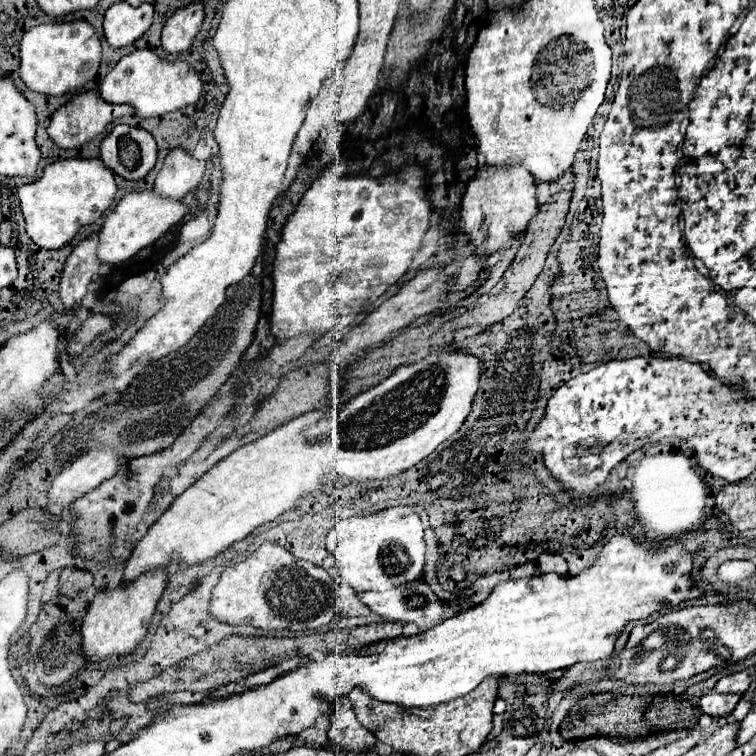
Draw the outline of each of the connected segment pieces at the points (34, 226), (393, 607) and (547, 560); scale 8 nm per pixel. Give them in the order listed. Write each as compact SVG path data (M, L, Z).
M67 158L47 164L41 178L23 184L17 190L19 206L25 216L25 230L29 238L47 250L59 250L87 224L101 218L113 204L117 186L115 174L99 158Z
M423 580L407 582L407 584L403 584L403 586L399 586L399 588L391 588L391 590L387 590L387 592L359 592L357 598L359 598L367 608L371 608L375 614L379 614L381 618L385 618L385 620L389 620L389 622L403 622L403 624L413 622L413 624L419 626L419 630L429 630L429 628L433 628L435 624L439 624L439 622L455 616L455 612L457 612L463 604L465 604L465 606L469 604L467 600L461 600L459 604L443 604L443 602L439 602L437 596L433 594L433 590L431 590L427 584L423 584Z
M543 552L537 560L539 564L539 570L541 572L555 572L559 576L567 576L567 562L561 554L549 554L549 552Z

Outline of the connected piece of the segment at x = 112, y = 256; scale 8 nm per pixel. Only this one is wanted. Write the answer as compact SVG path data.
M155 190L129 192L121 198L117 208L107 214L105 224L99 232L99 260L103 264L119 264L135 256L141 248L153 244L161 234L165 234L173 224L177 224L187 214L187 206L181 200L171 200L159 196Z

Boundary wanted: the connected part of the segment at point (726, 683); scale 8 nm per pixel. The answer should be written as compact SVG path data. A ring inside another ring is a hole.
M743 670L743 672L735 672L735 674L721 678L717 682L715 690L717 692L739 692L739 694L743 694L749 686L751 686L751 676L747 670Z

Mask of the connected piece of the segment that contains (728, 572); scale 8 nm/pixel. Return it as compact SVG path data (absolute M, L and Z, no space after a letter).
M731 560L719 568L719 578L723 582L739 582L755 574L755 566L745 560Z

